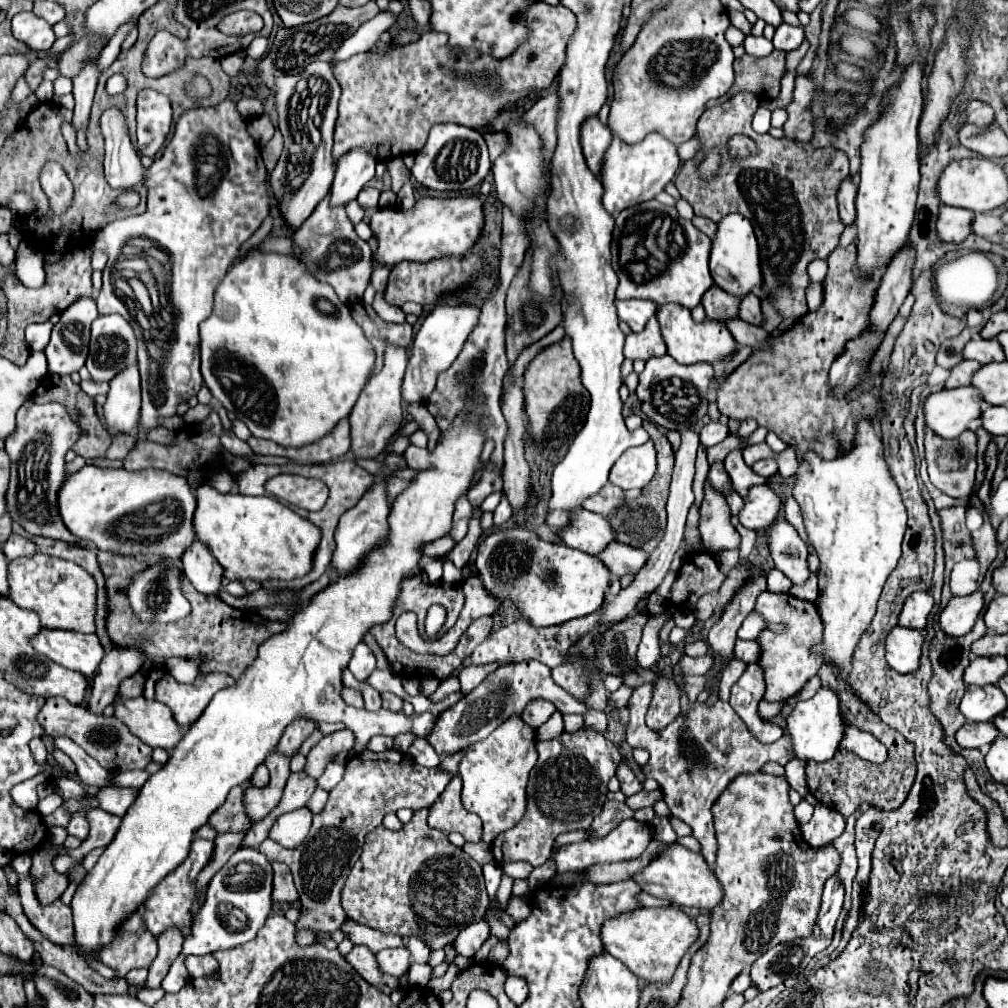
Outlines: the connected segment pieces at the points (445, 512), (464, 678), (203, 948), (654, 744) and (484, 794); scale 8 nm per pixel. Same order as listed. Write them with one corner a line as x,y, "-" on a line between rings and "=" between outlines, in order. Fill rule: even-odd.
466,417
454,419
454,423
440,433
434,449
418,449
410,445
404,457
408,467
414,469
416,475
412,477
410,485
392,503
388,515
388,527
390,527
388,539
378,549
368,553
356,571
338,577
326,589
316,593
300,611
296,611
286,631
266,639
258,647
258,657
238,677
234,687
226,687
214,695
214,699
210,701
198,723
194,723
194,727
190,727
188,733
182,737
182,743
178,743
172,749
168,763
158,773
150,775
148,781
140,787
136,801
122,817
122,825
116,837
104,849
98,863
86,873
70,903
72,921
74,921
74,945
90,969
104,975
106,979
114,979
114,971
98,961
96,957
98,949
112,942
118,927
126,923
126,917
136,913
150,897
150,891
170,871
174,871
178,863
182,863
182,859
186,859
194,833
208,823
208,817
226,801
226,795
232,787
246,785
252,779
256,767
262,765
266,757
276,749
286,725
290,725
296,717
306,717
316,723
342,721
356,735
354,753
362,753
368,739
374,735
396,737
402,733
412,733
420,739
428,739
436,719
432,713
422,713
422,715
414,713
406,717
402,711
394,713
388,709
380,709
368,713
366,709
356,709
346,705
344,699
340,697
342,671
348,667
352,651
364,639
364,635
368,635
374,625
382,625
392,619
396,599
402,591
402,581
418,571
418,563
422,559
422,547
450,533
454,505
470,489
474,475
482,469
482,447
484,447
482,425
=
486,663
486,665
474,665
474,667
464,667
458,675
460,683
462,683
462,693
468,695
482,679
486,679
488,673
492,673
494,669
498,669
500,663
=
238,849
228,863
212,877
204,907
194,915
192,935
184,941
180,957
170,967
162,981
166,993
176,993
184,987
189,975
184,960
188,955
206,955
216,949
232,949
256,937
266,917
272,911
272,865
258,849
=
680,673
684,681
684,691
690,701
690,711
684,717
678,717
670,727
664,727
662,731
648,729
644,723
650,699
652,699
652,683
644,683
636,687
628,711
630,711
630,723
626,729
626,741
628,745
644,747
650,753
650,759
646,765
642,765
642,773
648,779
654,779
660,783
660,789
664,793
664,801
670,807
672,815
682,819
692,827
692,835
702,845
702,857
710,867
714,867
716,860
716,837
714,837
714,821
712,821
712,805
720,797
720,793
728,787
728,783
738,773
756,773
762,769
764,763
776,761
780,765
786,765
790,759
794,759
794,747
790,747
790,735
784,735
776,745
764,745
754,739
754,735
748,731
746,723
734,713
730,703
716,701
714,705
698,703
696,697
706,689
706,677
696,675
684,675
=
510,717
490,737
470,745
460,763
462,805
484,823
484,841
492,843
502,831
514,827
526,813
526,783
536,765
536,733
520,717

